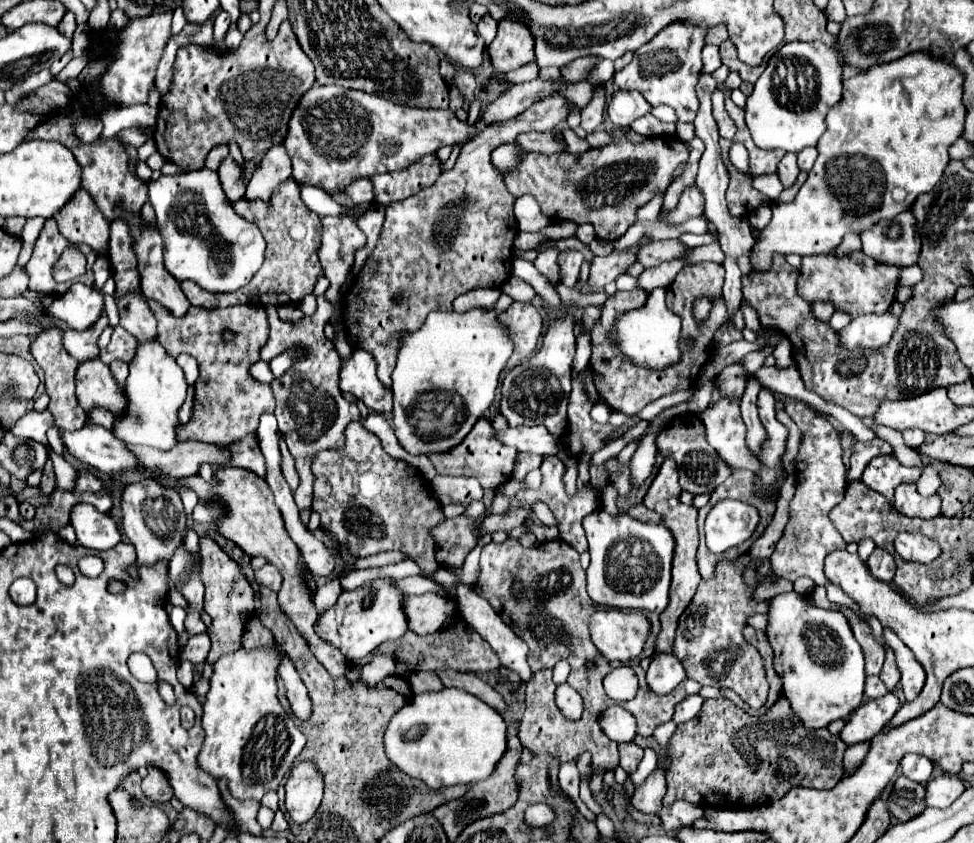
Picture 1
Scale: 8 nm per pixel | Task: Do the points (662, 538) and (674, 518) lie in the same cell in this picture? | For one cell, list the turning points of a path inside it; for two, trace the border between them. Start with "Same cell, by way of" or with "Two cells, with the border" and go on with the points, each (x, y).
Two cells, with the border (662, 523), (666, 527), (669, 527), (671, 529), (671, 532), (674, 534), (674, 539), (676, 540), (676, 548), (671, 572), (672, 580), (669, 589)

